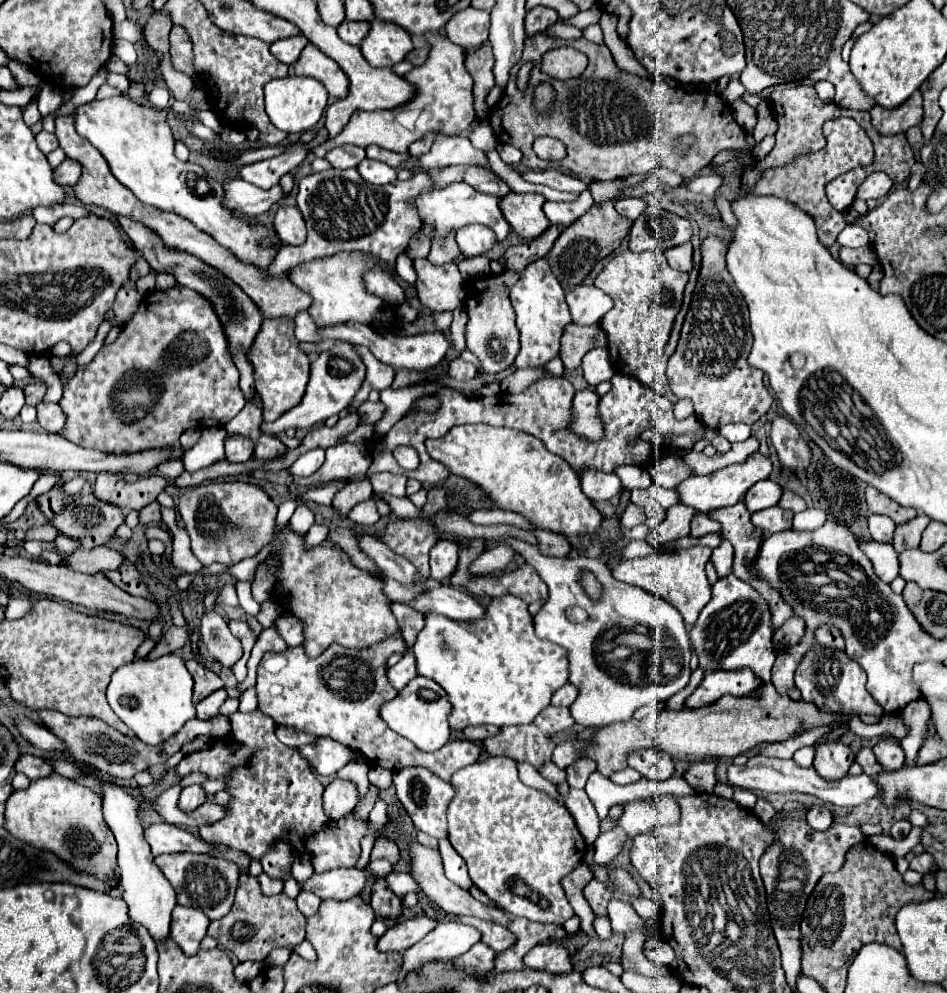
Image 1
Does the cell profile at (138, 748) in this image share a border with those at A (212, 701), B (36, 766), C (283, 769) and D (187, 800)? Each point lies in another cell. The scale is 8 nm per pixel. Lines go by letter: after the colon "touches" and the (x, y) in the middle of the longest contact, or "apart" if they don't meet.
A: touches (205, 719)
B: apart
C: touches (229, 732)
D: apart

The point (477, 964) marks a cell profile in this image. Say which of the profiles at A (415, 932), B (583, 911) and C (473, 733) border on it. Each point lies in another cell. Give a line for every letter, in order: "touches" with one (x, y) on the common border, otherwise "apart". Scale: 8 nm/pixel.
A: apart
B: apart
C: apart

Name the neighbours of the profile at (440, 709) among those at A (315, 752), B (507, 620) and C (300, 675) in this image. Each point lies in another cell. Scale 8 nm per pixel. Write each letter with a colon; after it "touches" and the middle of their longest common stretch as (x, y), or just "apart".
A: apart
B: touches (446, 698)
C: touches (402, 735)

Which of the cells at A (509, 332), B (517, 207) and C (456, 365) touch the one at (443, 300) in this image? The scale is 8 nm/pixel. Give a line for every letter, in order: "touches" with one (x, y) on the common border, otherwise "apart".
A: touches (465, 294)
B: apart
C: apart

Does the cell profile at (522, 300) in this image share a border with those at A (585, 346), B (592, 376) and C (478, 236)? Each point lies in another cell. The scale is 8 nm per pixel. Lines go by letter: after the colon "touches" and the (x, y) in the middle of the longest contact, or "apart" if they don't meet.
A: touches (560, 338)
B: apart
C: apart

